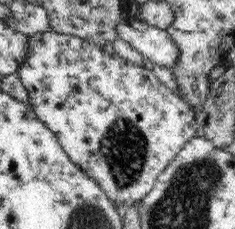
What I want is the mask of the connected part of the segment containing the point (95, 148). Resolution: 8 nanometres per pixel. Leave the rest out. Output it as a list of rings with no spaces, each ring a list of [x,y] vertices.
[[[53,31],[41,32],[27,37],[27,51],[25,52],[25,61],[18,66],[17,74],[20,76],[21,83],[24,85],[28,95],[28,103],[36,112],[36,115],[46,124],[50,131],[53,131],[64,148],[64,152],[72,159],[71,162],[76,164],[86,175],[90,175],[92,180],[100,184],[106,195],[115,204],[125,204],[126,207],[136,201],[141,201],[145,195],[148,195],[155,186],[159,175],[168,168],[168,165],[180,153],[185,143],[196,136],[196,116],[190,110],[188,103],[180,99],[171,89],[168,89],[158,80],[152,70],[142,68],[128,61],[124,61],[119,56],[108,57],[103,51],[101,45],[92,44],[82,40],[74,35],[60,34]]]

